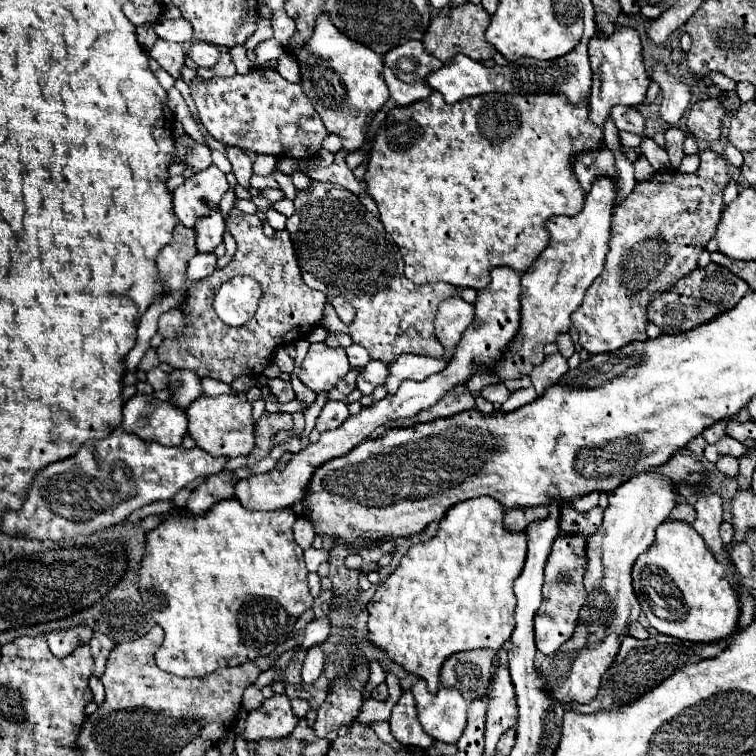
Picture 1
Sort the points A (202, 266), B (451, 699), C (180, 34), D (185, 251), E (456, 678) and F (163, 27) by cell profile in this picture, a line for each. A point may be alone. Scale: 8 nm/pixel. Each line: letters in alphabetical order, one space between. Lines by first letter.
A
B
C F
D
E

